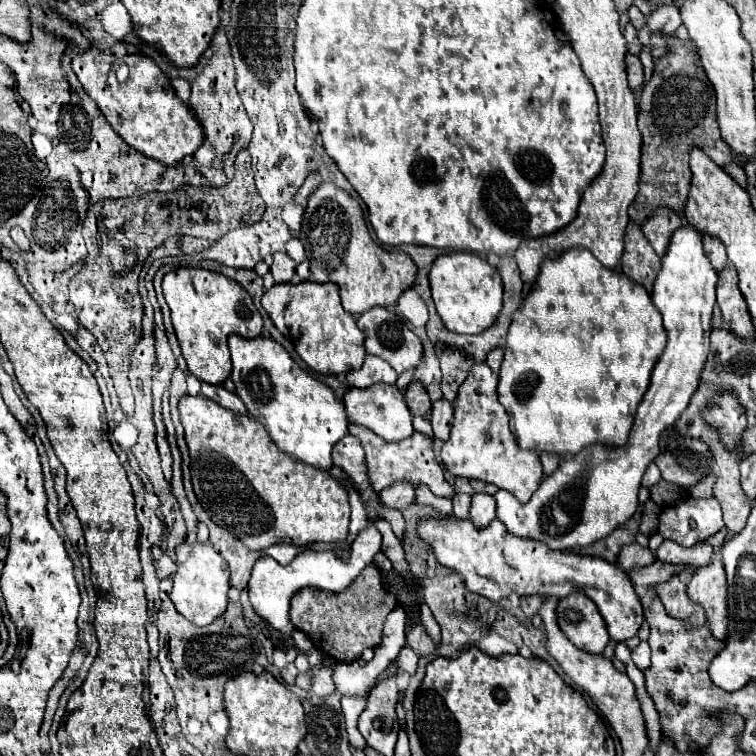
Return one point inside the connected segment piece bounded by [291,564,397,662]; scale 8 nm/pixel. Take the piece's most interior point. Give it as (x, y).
(342, 624)

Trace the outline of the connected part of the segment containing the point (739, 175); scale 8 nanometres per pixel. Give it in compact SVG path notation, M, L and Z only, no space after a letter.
M726 164L723 169L729 174L743 189L747 190L748 181L745 171L737 164Z

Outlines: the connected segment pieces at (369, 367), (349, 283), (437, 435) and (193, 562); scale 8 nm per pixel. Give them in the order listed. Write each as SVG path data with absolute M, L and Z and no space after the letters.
M367 354L361 370L349 372L347 380L349 380L349 386L357 386L357 388L367 388L367 386L377 384L377 382L395 384L397 372L385 360L373 356L373 354Z
M323 182L309 196L307 208L305 208L305 214L303 214L301 232L299 232L297 238L305 246L313 280L317 280L317 282L335 282L339 286L341 304L351 314L361 314L361 312L365 312L373 306L385 306L385 308L393 306L397 302L397 298L401 296L401 292L405 292L407 288L413 286L417 266L409 258L409 254L405 254L405 252L387 252L381 246L377 246L369 236L369 230L367 230L367 224L365 224L363 210L361 210L359 202L355 202L345 190L337 188L331 182Z
M439 398L433 402L431 410L431 424L433 424L433 438L435 440L447 440L451 432L453 422L453 404L445 398Z
M195 542L175 548L177 552L177 572L173 578L173 590L171 600L177 608L177 612L187 618L195 626L207 626L215 618L219 618L227 608L227 590L229 590L229 568L225 566L225 560L221 554L213 548L211 542Z

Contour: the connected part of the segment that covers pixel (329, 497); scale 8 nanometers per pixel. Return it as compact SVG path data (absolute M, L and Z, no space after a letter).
M181 396L179 416L185 428L185 442L191 456L193 490L217 526L241 538L249 550L265 550L277 542L289 542L295 546L305 546L311 542L343 546L347 542L351 514L349 494L325 470L289 458L289 454L273 446L267 430L253 416L233 414L205 396Z

